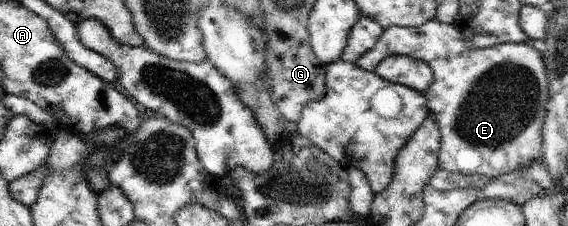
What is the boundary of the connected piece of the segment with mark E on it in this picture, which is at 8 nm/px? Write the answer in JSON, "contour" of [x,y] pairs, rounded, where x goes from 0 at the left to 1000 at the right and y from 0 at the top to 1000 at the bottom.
{"contour":[[[768,80],[743,106],[736,119],[704,119],[704,115],[687,115],[676,128],[674,150],[664,177],[664,195],[646,230],[639,239],[625,283],[639,301],[639,310],[657,319],[681,248],[711,243],[724,248],[724,257],[732,257],[734,265],[745,265],[750,274],[764,319],[764,363],[759,372],[759,389],[752,398],[752,478],[757,487],[757,504],[766,513],[769,549],[773,549],[773,575],[776,575],[776,664],[773,668],[773,735],[778,748],[798,757],[799,765],[812,765],[820,774],[845,770],[861,779],[861,788],[871,788],[882,774],[901,765],[905,752],[914,743],[928,743],[928,726],[945,708],[954,681],[954,566],[956,540],[960,540],[960,460],[967,442],[967,350],[963,336],[963,314],[960,301],[960,279],[956,265],[954,235],[945,226],[938,208],[938,190],[882,190],[864,212],[840,212],[831,204],[824,177],[815,168],[812,137],[806,128],[805,106],[787,106],[771,93]]]}

